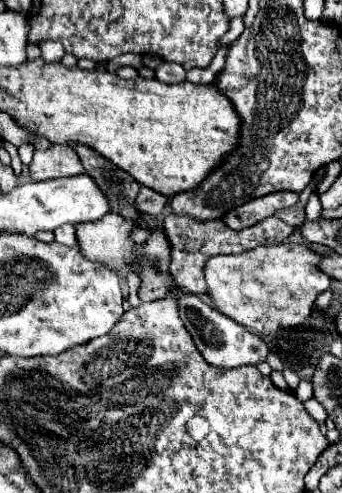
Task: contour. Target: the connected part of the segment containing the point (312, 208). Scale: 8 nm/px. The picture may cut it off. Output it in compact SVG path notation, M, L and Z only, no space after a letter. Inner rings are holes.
M315 191L309 197L309 203L305 207L305 213L307 213L307 221L317 221L321 217L321 205L319 205L319 197L317 197Z

